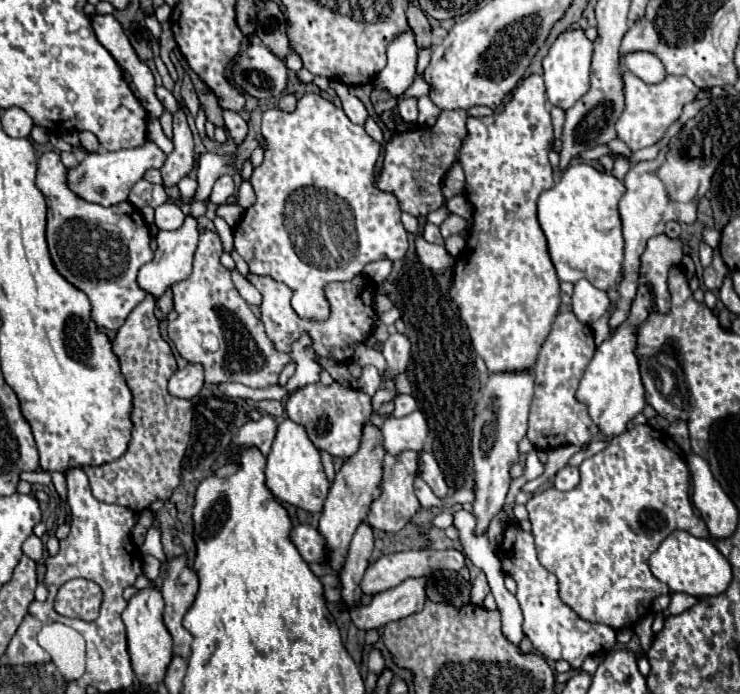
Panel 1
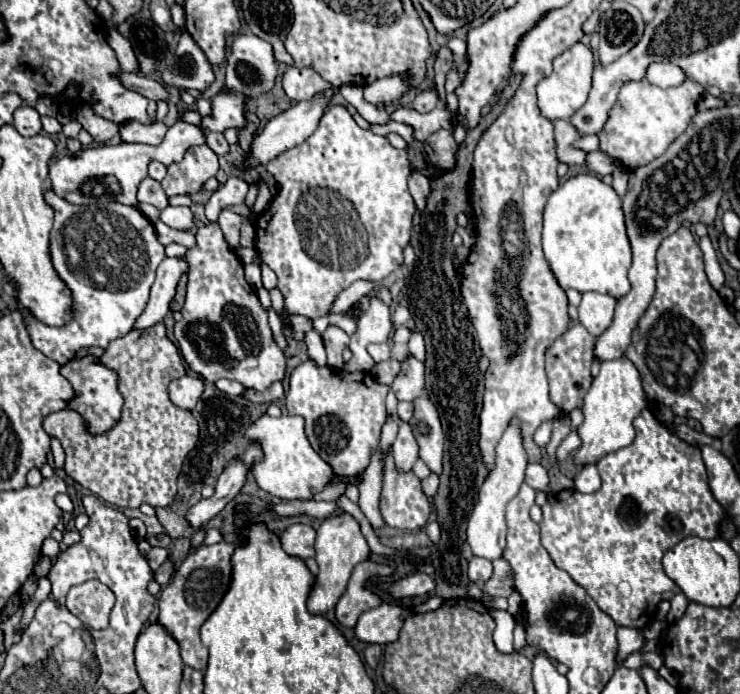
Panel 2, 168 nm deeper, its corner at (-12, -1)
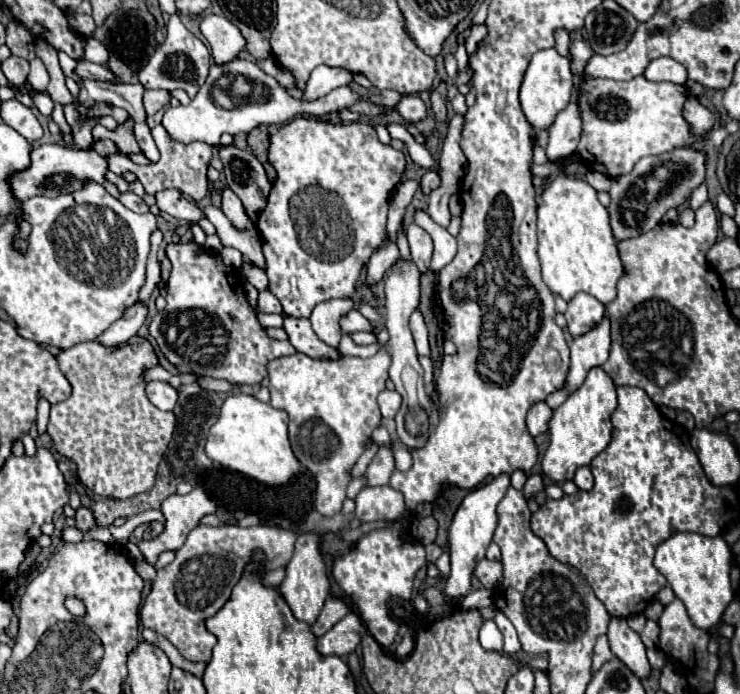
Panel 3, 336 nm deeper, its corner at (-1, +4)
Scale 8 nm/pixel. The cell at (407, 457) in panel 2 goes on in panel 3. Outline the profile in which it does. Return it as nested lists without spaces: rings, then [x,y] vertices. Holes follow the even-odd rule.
[[[381,448],[377,452],[377,456],[371,460],[371,464],[367,466],[367,472],[363,474],[365,486],[385,486],[385,484],[389,484],[393,470],[395,470],[395,464],[393,464],[391,450]]]

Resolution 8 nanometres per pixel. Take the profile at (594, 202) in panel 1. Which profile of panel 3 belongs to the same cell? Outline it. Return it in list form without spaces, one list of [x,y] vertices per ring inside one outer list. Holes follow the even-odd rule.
[[[559,174],[543,190],[537,208],[537,242],[543,282],[553,294],[567,302],[577,292],[587,292],[601,304],[615,300],[615,286],[623,276],[623,264],[615,246],[607,208],[601,206],[597,192],[585,180]]]

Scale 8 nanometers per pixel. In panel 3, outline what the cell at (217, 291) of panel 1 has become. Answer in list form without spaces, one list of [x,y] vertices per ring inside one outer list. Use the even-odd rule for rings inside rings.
[[[193,242],[187,244],[169,244],[167,246],[167,258],[173,264],[169,282],[167,282],[167,306],[163,312],[157,312],[151,318],[149,334],[157,342],[163,356],[179,370],[179,372],[191,372],[201,374],[209,378],[223,378],[231,384],[245,384],[255,386],[261,384],[263,378],[267,378],[267,362],[281,356],[291,356],[295,348],[291,342],[279,342],[267,336],[265,328],[259,324],[255,310],[249,306],[245,298],[243,282],[239,280],[235,268],[229,268],[223,264],[219,254],[213,252],[199,252],[195,254],[197,246]]]

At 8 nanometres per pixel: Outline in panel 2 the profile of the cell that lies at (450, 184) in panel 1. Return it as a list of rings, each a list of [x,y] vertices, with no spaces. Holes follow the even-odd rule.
[[[456,111],[455,116],[456,116],[457,123],[453,131],[453,136],[454,136],[456,143],[458,144],[458,147],[463,148],[465,144],[465,138],[466,138],[467,131],[462,124],[463,117],[459,114],[458,111]]]

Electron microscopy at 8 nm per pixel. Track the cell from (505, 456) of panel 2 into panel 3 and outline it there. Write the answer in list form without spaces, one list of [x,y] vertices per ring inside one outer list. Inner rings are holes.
[[[501,474],[493,478],[489,484],[479,486],[477,490],[469,492],[463,502],[459,504],[457,512],[453,514],[453,522],[449,528],[449,548],[451,548],[451,572],[443,586],[443,596],[447,602],[463,598],[471,592],[471,576],[475,564],[485,558],[485,548],[491,544],[493,532],[497,528],[497,504],[509,488],[509,474]]]

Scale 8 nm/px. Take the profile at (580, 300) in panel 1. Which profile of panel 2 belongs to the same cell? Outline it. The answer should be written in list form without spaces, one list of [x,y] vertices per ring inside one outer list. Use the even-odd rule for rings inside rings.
[[[584,293],[582,295],[582,303],[578,305],[578,313],[580,313],[580,323],[592,333],[592,335],[602,335],[614,317],[614,305],[616,299],[612,295],[604,295],[604,293]]]

